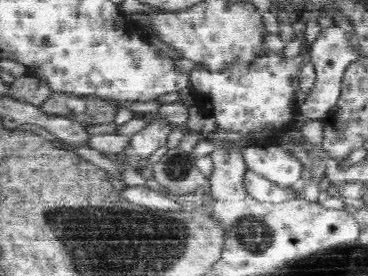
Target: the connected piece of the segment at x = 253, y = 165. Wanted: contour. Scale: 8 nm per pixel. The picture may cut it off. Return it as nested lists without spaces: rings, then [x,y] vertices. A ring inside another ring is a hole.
[[[275,141],[267,146],[247,145],[243,149],[243,160],[247,169],[283,187],[299,180],[303,168],[297,157]]]

